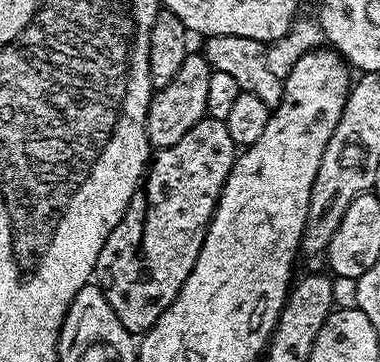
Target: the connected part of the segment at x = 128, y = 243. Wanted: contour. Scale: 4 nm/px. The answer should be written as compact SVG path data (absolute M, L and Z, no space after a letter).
M206 117L187 129L175 145L162 147L152 156L143 176L143 186L133 194L119 225L115 225L103 249L99 249L95 268L96 285L104 291L116 317L132 336L144 335L155 321L159 321L193 271L209 223L213 220L213 210L217 208L221 190L238 154L238 147L231 141L231 133L227 133L225 120Z

